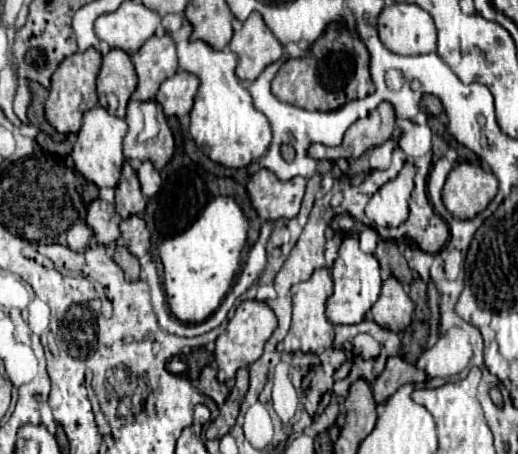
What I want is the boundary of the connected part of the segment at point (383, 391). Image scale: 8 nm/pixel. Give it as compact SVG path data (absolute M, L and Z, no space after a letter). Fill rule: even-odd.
M391 357L387 361L385 371L371 383L375 401L381 405L389 399L389 395L393 395L401 385L407 383L422 383L427 380L427 375L423 371L419 371L415 365L405 363L401 357Z

